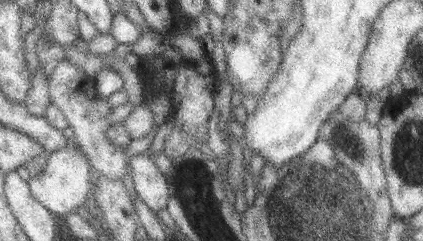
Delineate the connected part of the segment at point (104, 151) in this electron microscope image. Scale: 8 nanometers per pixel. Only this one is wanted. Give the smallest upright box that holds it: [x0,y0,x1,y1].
[47,59,128,179]

